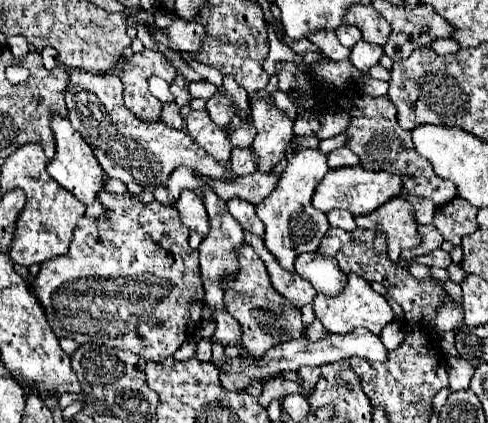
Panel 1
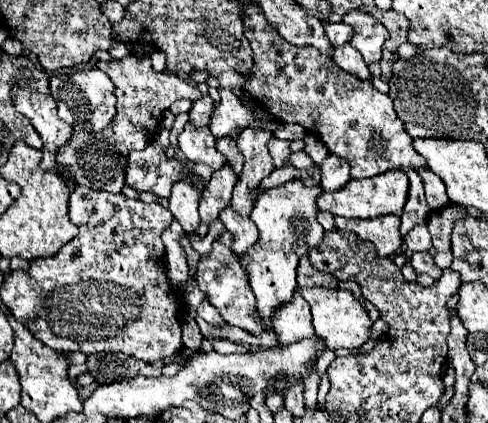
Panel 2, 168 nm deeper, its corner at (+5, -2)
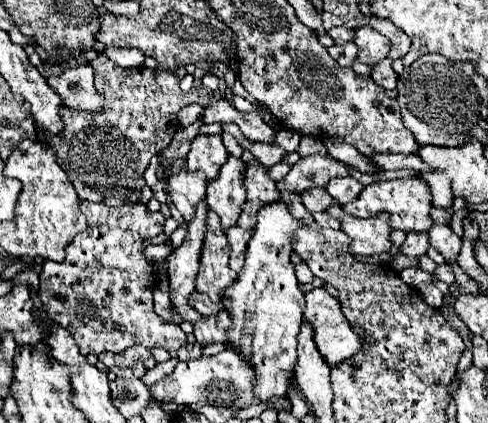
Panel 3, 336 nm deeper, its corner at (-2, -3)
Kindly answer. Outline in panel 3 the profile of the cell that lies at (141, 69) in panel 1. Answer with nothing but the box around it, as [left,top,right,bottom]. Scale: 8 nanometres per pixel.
[45,55,189,207]

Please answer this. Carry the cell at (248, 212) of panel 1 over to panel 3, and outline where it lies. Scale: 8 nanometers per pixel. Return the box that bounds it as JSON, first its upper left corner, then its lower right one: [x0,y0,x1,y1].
[227,227,253,273]

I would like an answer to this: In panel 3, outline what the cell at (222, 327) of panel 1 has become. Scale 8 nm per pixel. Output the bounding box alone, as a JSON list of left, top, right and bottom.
[191,291,223,317]

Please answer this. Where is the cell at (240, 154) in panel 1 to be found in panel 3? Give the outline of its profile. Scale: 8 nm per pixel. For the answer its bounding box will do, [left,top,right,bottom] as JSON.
[165,203,207,323]

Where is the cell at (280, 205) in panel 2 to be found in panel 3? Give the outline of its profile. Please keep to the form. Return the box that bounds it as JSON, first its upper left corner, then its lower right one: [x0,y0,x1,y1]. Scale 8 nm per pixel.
[223,201,305,403]

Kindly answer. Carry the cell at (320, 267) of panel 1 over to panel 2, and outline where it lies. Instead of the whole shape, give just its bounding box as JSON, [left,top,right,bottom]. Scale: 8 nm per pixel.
[298,256,340,288]

